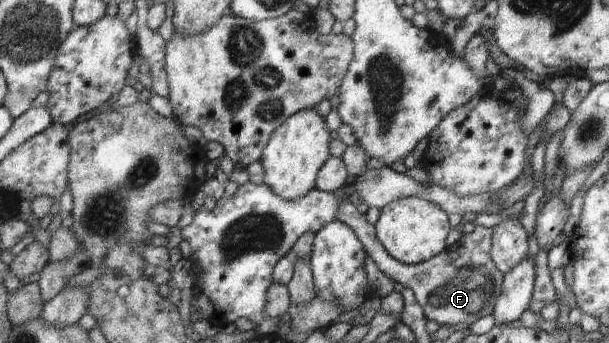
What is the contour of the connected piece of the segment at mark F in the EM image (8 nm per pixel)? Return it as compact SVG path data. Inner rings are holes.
M355 200L341 202L336 219L355 232L379 271L413 291L426 321L435 321L440 327L450 327L456 323L467 323L471 326L481 317L492 315L504 280L504 275L497 269L490 256L493 229L475 225L473 232L463 233L457 242L447 246L439 255L420 264L407 265L387 253L377 239L375 226L367 220L366 214L357 210L356 205Z

